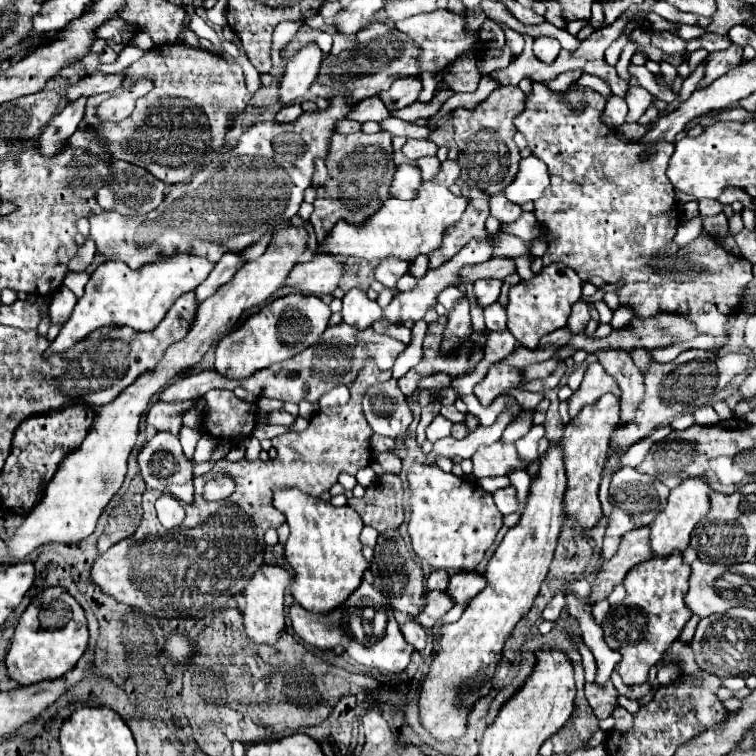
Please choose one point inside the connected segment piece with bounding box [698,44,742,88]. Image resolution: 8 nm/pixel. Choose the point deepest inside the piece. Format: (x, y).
(717, 63)

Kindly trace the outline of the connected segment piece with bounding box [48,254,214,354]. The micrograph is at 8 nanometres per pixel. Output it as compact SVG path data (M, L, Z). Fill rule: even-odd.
M176 254L174 258L158 258L140 266L138 270L130 270L122 260L108 260L98 266L84 290L84 296L78 300L72 316L64 322L60 334L48 348L48 354L64 352L72 348L76 342L84 340L90 332L118 324L130 326L134 330L154 330L170 310L170 306L186 292L196 290L212 272L214 262L208 258L192 256L192 254Z

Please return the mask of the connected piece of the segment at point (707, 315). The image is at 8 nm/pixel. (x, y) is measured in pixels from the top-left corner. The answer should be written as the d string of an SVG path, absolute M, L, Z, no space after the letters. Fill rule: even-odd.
M534 82L532 94L526 100L526 110L514 120L514 126L526 136L532 154L542 158L550 172L550 186L546 194L534 202L534 214L544 232L548 232L552 238L546 254L542 256L544 266L564 262L566 266L574 268L582 280L592 276L602 278L606 284L618 284L622 280L624 284L616 292L620 306L630 306L636 320L646 320L660 312L686 314L698 334L716 336L714 350L720 350L722 344L726 344L724 334L728 316L740 308L740 302L730 304L730 298L742 300L744 288L752 282L752 264L742 256L732 256L720 244L714 244L716 238L708 236L708 232L686 246L674 244L680 218L674 200L674 186L666 176L668 160L674 154L674 142L658 142L654 150L646 150L640 142L620 140L600 120L604 104L604 96L590 88L576 86L566 94L560 94L548 90L540 82ZM580 98L584 98L586 106L580 116L574 116L572 106Z

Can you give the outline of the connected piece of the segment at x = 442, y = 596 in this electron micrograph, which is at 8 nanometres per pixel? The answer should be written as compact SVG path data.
M428 592L426 600L428 604L416 616L416 622L420 622L424 628L432 628L454 606L454 600L446 592Z

